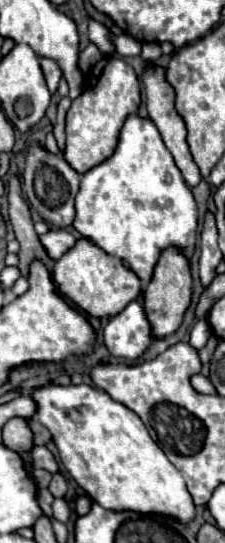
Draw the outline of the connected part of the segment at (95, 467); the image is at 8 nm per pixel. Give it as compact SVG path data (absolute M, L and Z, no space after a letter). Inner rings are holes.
M49 383L35 389L31 397L37 403L35 419L43 423L53 435L65 469L79 483L79 487L85 489L85 493L91 495L91 499L95 499L99 505L111 511L135 511L143 515L157 513L163 517L173 517L183 525L195 519L195 505L181 473L173 467L163 449L151 439L147 427L135 413L131 413L131 409L113 401L105 391L91 385L57 387Z

